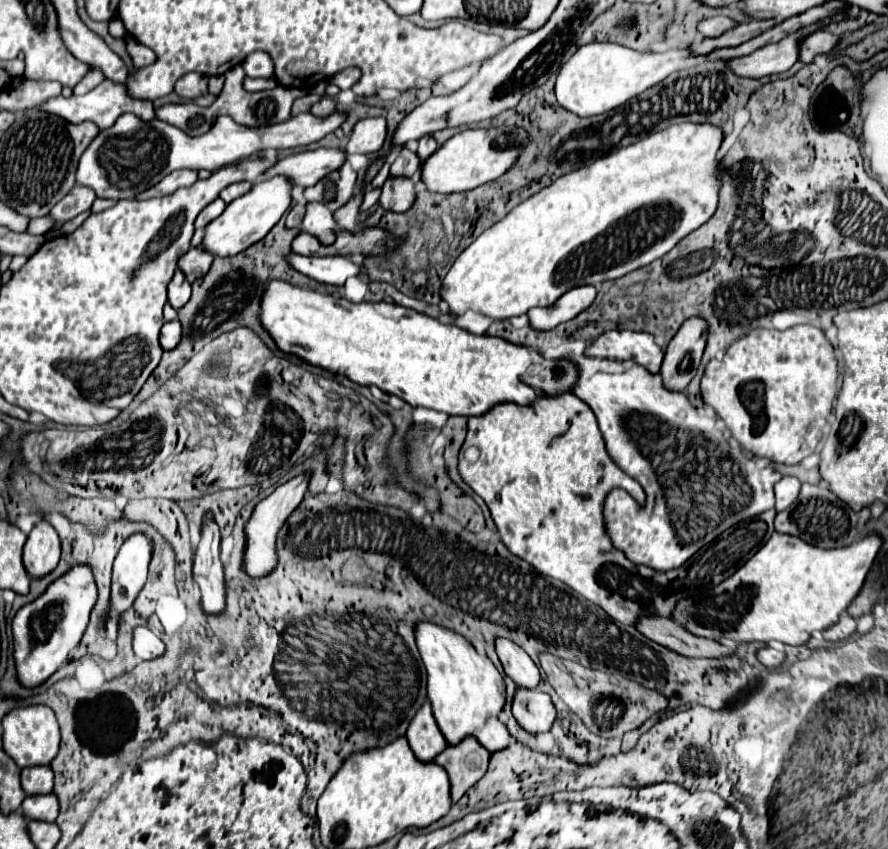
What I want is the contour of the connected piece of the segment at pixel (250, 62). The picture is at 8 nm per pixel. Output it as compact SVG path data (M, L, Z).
M266 51L252 53L244 63L244 71L248 77L272 77L274 73L274 61Z

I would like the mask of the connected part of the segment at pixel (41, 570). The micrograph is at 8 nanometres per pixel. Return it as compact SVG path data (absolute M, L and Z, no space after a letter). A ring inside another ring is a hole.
M40 519L24 545L24 567L32 577L44 577L58 565L58 559L60 537L46 519Z

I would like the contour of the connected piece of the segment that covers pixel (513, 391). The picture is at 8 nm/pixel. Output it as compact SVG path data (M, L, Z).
M270 281L266 285L266 295L262 295L262 311L260 311L260 319L262 325L270 331L270 335L274 337L278 349L282 349L284 353L292 353L298 355L302 359L306 359L310 365L318 365L324 367L332 373L342 373L346 377L350 377L354 383L358 385L376 385L380 387L384 393L392 393L402 397L406 403L410 403L412 407L426 407L426 409L434 409L434 411L442 411L448 415L464 415L464 417L474 417L474 415L484 415L488 413L492 407L500 405L500 403L516 403L516 405L534 405L540 397L558 397L562 393L572 393L574 385L578 383L578 367L574 363L570 363L568 359L544 359L538 351L528 349L524 345L516 345L510 343L506 339L500 337L490 337L490 335L474 335L468 329L460 329L456 325L444 325L438 323L434 317L422 315L418 311L400 307L400 305L390 305L390 303L350 303L344 297L332 297L332 295L320 295L312 289L300 289L294 287L290 283L282 283L282 281Z

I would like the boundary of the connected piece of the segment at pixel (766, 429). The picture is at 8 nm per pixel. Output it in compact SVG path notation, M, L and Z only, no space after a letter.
M794 325L794 327L782 327L782 329L766 329L766 327L760 327L760 329L754 329L750 331L748 335L744 335L742 339L738 339L736 343L732 343L724 355L722 361L710 361L708 367L706 367L706 373L702 377L702 397L708 405L712 405L718 413L718 417L724 419L726 427L732 431L732 437L748 451L752 451L754 455L758 457L766 457L774 463L784 463L784 465L796 465L800 463L804 457L812 455L822 439L822 427L826 425L826 419L828 415L832 413L832 403L836 399L836 393L838 393L838 361L836 361L836 355L834 355L834 347L832 343L824 337L824 331L814 327L814 325Z

